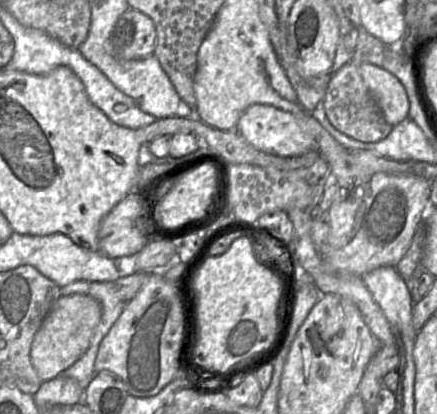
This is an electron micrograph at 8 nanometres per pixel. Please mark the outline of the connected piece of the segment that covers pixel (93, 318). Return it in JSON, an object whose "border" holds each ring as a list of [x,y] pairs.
{"border":[[[84,294],[60,296],[34,336],[31,363],[42,382],[51,380],[73,365],[88,349],[93,333],[101,320],[101,305]]]}

